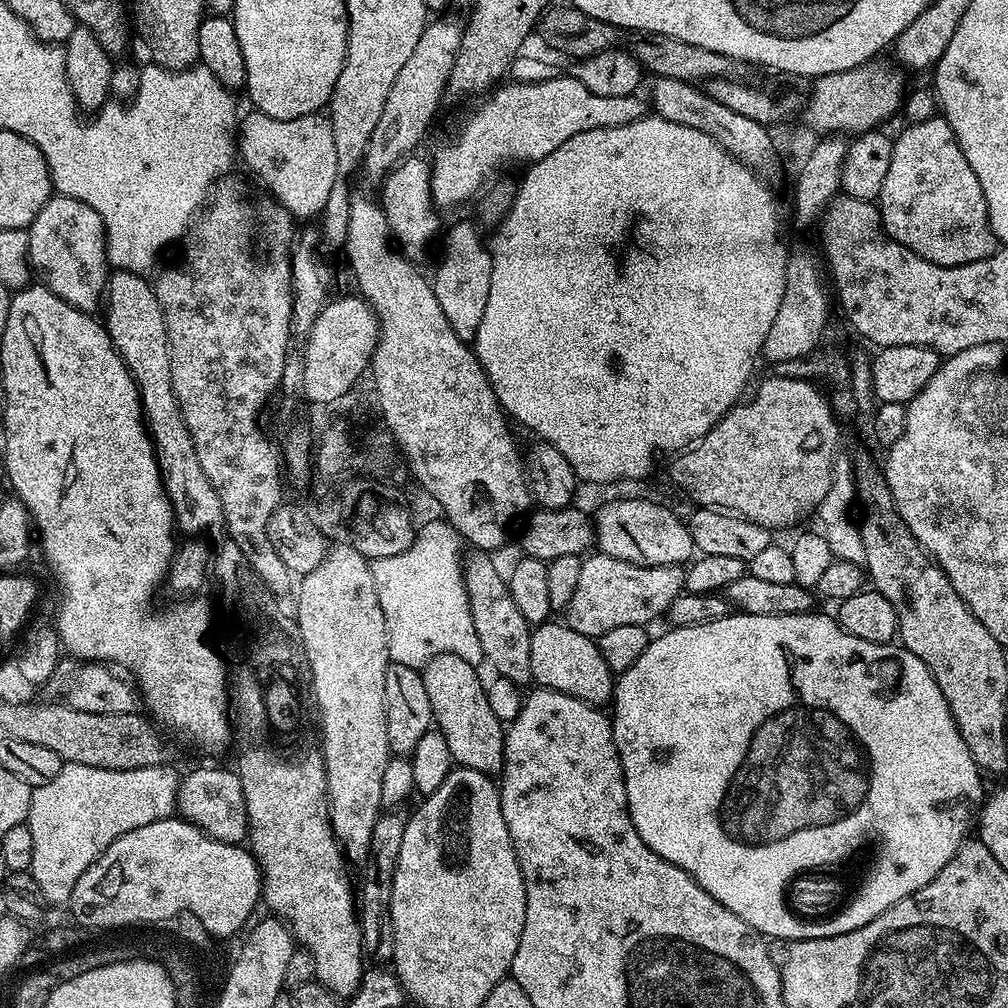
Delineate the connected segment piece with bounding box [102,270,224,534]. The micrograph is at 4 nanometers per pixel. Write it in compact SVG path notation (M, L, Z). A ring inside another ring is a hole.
M113 271L108 277L106 289L106 307L103 309L102 323L107 328L118 354L124 365L130 370L134 382L140 391L140 405L144 408L144 423L148 426L148 435L152 437L152 446L156 449L156 461L160 467L160 477L164 480L164 489L172 504L172 515L176 517L176 526L184 534L200 534L211 528L224 524L222 502L218 498L218 490L210 486L210 478L202 471L198 463L198 454L194 454L194 438L190 438L190 430L186 430L186 422L182 418L182 410L178 398L174 394L174 382L170 378L170 350L166 334L166 318L162 318L162 306L158 306L156 289L148 284L138 272Z

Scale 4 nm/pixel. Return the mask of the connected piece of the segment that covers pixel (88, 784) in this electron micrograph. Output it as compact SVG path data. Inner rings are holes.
M65 761L56 778L39 783L33 789L26 821L34 843L29 872L46 900L48 898L64 903L69 901L74 883L115 838L139 826L169 819L173 815L182 778L179 770L177 772L172 767L170 764L155 764L152 767L138 767L137 770L106 770L104 767L84 766L82 763Z

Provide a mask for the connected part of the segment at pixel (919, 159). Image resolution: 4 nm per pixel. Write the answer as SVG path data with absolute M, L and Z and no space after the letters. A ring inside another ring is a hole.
M943 118L908 124L905 129L900 137L897 135L893 139L890 171L886 174L886 182L882 182L880 191L878 207L884 231L904 248L914 250L914 254L937 266L962 266L991 256L997 251L998 241L988 221L986 198L974 170L970 170L970 162L966 162L966 154L962 154L958 146L954 130ZM926 186L934 186L936 190L936 196L932 196L932 200L930 194L926 194L926 198L920 198L920 188L926 190Z

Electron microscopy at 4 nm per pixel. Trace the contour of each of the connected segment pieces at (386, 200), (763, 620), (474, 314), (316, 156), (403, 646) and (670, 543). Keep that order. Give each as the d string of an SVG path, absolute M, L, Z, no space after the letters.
M420 154L405 156L393 166L379 187L378 203L386 214L395 243L402 249L403 255L416 258L416 255L441 231L437 209L432 202L432 169L429 161Z
M819 610L802 614L782 614L781 616L733 614L718 622L706 622L685 628L672 626L667 630L669 632L662 633L657 640L656 637L649 639L646 650L642 650L642 658L638 658L638 662L634 662L634 666L619 673L610 701L612 737L614 746L618 750L618 758L624 775L628 813L642 842L646 842L646 846L650 846L650 850L654 850L654 854L666 858L666 862L670 862L674 866L686 870L686 874L690 874L690 878L694 878L694 882L698 882L698 886L702 886L702 890L706 890L706 894L710 894L718 902L722 902L722 906L726 906L726 910L738 914L738 918L742 918L742 922L746 922L761 936L778 940L805 940L806 938L837 936L846 934L850 930L858 930L858 926L866 926L866 922L870 922L874 918L878 918L878 914L890 910L890 906L894 906L894 902L902 902L902 898L914 894L914 890L922 890L922 886L926 886L926 882L933 880L938 874L938 870L942 870L942 866L946 866L946 862L950 862L950 858L954 858L954 854L960 849L961 844L969 839L968 827L971 824L973 827L974 813L986 796L986 791L984 792L983 786L980 785L982 773L974 762L974 758L970 758L970 750L966 750L966 742L962 742L962 734L958 734L958 726L954 722L946 698L942 694L942 690L938 690L938 682L934 682L934 674L930 674L930 670L926 666L926 662L922 662L922 658L910 654L910 650L906 650L896 642L879 644L878 642L866 642L866 638L854 638L854 634L850 634L839 624L835 615L828 613L827 616L826 613L819 612Z
M468 220L446 232L443 233L444 253L436 264L436 273L431 273L430 283L434 298L438 298L438 306L442 306L442 314L446 314L446 322L450 322L450 330L454 330L460 340L472 342L482 317L486 315L486 302L490 298L492 253L479 230Z
M252 110L249 111L249 116L239 121L238 124L238 152L244 160L253 168L256 172L264 172L264 184L269 188L271 199L276 203L283 205L287 209L288 213L294 218L300 218L300 216L316 216L319 217L323 213L326 206L326 198L330 198L330 190L334 187L334 182L340 176L338 170L338 150L334 150L334 130L332 129L331 119L324 114L313 114L311 116L303 116L302 118L270 118L266 114Z
M437 518L419 525L413 544L393 557L382 557L371 561L374 586L378 586L378 602L388 627L388 647L391 663L410 666L420 670L438 654L458 654L466 662L479 665L484 659L484 651L478 642L474 622L468 605L468 595L464 585L464 566L462 563L462 537L447 520Z
M644 500L610 501L594 513L594 544L603 555L622 558L622 562L634 562L638 566L684 566L693 559L694 549L690 530L683 519L679 520L663 503Z

